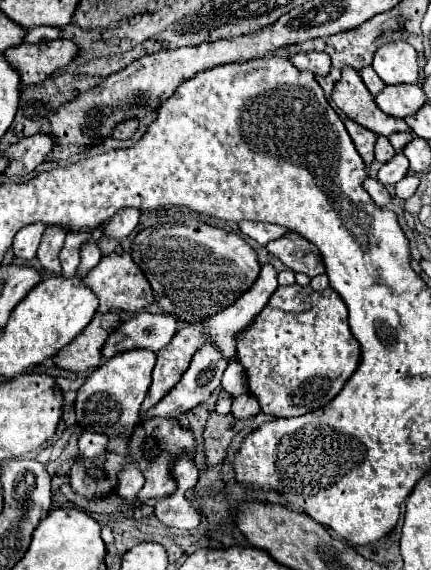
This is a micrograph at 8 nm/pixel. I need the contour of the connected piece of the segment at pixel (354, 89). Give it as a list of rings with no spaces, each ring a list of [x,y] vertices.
[[[350,66],[342,68],[342,78],[334,86],[332,100],[350,120],[358,122],[360,126],[366,126],[378,136],[410,132],[410,126],[402,118],[392,118],[376,106],[372,94],[362,84],[360,74]]]

